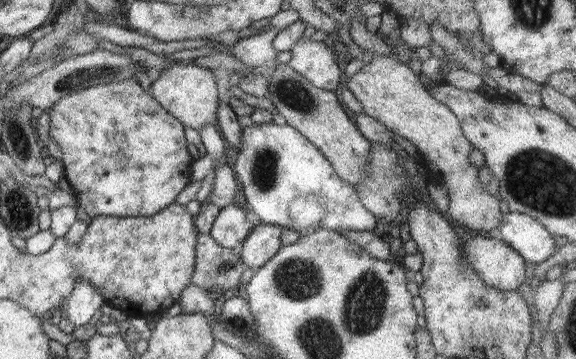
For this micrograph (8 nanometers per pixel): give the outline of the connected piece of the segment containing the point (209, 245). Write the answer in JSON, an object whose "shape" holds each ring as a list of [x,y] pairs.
{"shape":[[[197,233],[191,284],[207,290],[211,286],[221,290],[236,287],[240,274],[247,268],[240,260],[241,250],[242,244],[224,248],[208,233]]]}

